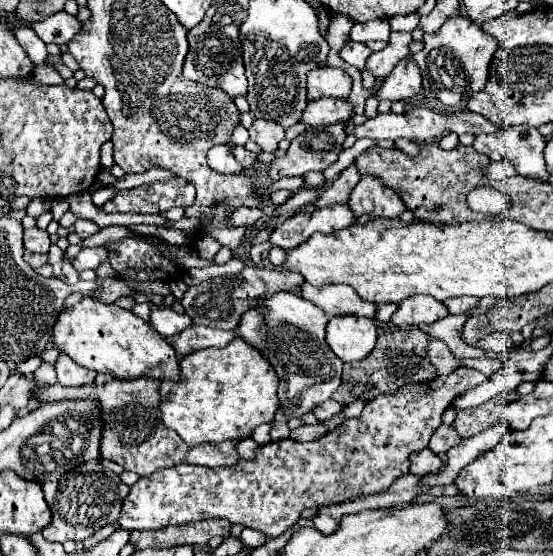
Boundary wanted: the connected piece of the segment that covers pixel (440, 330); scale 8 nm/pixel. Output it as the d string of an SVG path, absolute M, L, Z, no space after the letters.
M466 314L462 316L448 316L446 320L438 320L434 324L420 324L418 328L438 340L442 340L450 352L458 358L482 358L482 356L494 356L494 354L484 354L482 350L476 350L468 346L462 338L462 326L468 320Z

